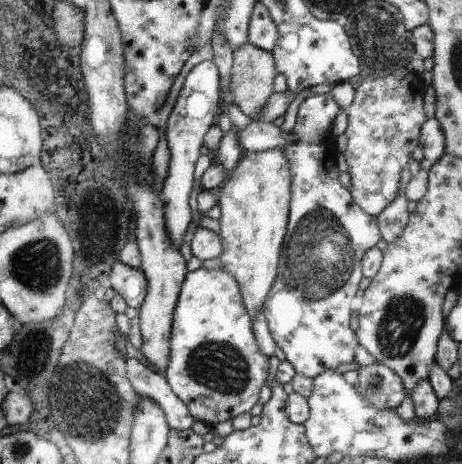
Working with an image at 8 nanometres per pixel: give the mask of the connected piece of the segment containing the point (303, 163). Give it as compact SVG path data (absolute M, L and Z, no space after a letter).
M330 94L312 95L300 105L292 133L296 135L296 143L290 143L286 149L281 149L288 159L292 173L292 203L289 205L289 218L280 253L280 265L268 299L261 311L266 318L268 329L275 344L284 351L288 360L298 375L315 377L326 369L336 369L338 365L346 365L354 361L354 351L358 341L352 327L352 299L358 291L362 279L361 261L367 249L378 245L381 238L380 224L377 217L364 213L356 203L353 194L338 180L336 167L336 138L332 133L334 117L343 111Z

